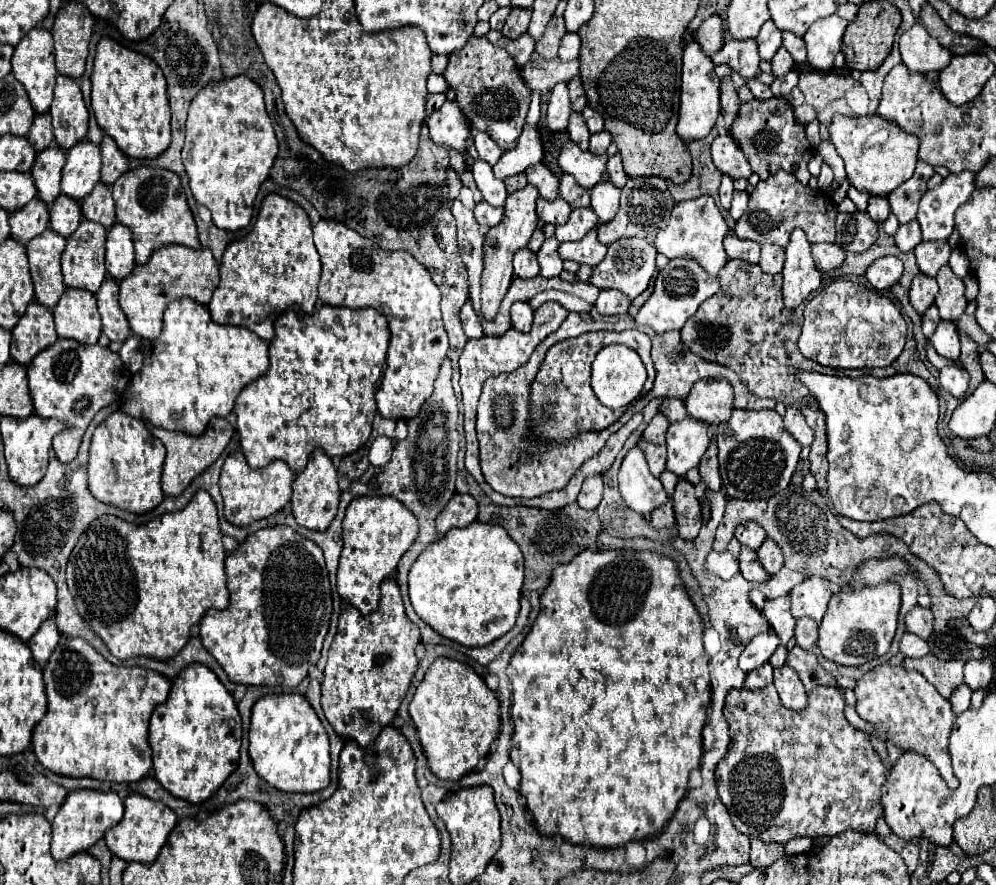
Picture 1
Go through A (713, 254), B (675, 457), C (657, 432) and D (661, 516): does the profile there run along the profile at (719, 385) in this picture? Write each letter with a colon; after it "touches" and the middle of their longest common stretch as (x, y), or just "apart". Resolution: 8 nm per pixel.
A: apart
B: touches (698, 420)
C: apart
D: apart

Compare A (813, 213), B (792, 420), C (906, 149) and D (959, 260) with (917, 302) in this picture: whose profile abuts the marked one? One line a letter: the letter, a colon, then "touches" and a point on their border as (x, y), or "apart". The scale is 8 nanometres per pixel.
A: apart
B: apart
C: apart
D: apart

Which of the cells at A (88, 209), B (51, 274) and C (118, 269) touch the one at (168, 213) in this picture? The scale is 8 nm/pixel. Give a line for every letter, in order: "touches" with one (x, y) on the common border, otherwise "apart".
A: touches (113, 202)
B: apart
C: touches (131, 238)

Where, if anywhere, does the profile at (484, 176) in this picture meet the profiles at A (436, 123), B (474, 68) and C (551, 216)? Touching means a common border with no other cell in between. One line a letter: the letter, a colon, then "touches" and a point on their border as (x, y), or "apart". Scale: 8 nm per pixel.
A: touches (467, 137)
B: touches (471, 124)
C: apart

